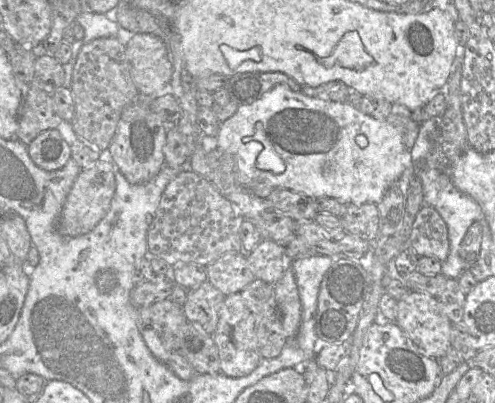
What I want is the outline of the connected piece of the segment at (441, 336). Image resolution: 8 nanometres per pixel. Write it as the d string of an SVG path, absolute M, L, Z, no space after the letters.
M410 291L398 301L395 322L425 356L437 362L450 346L451 322L438 300L427 293Z

